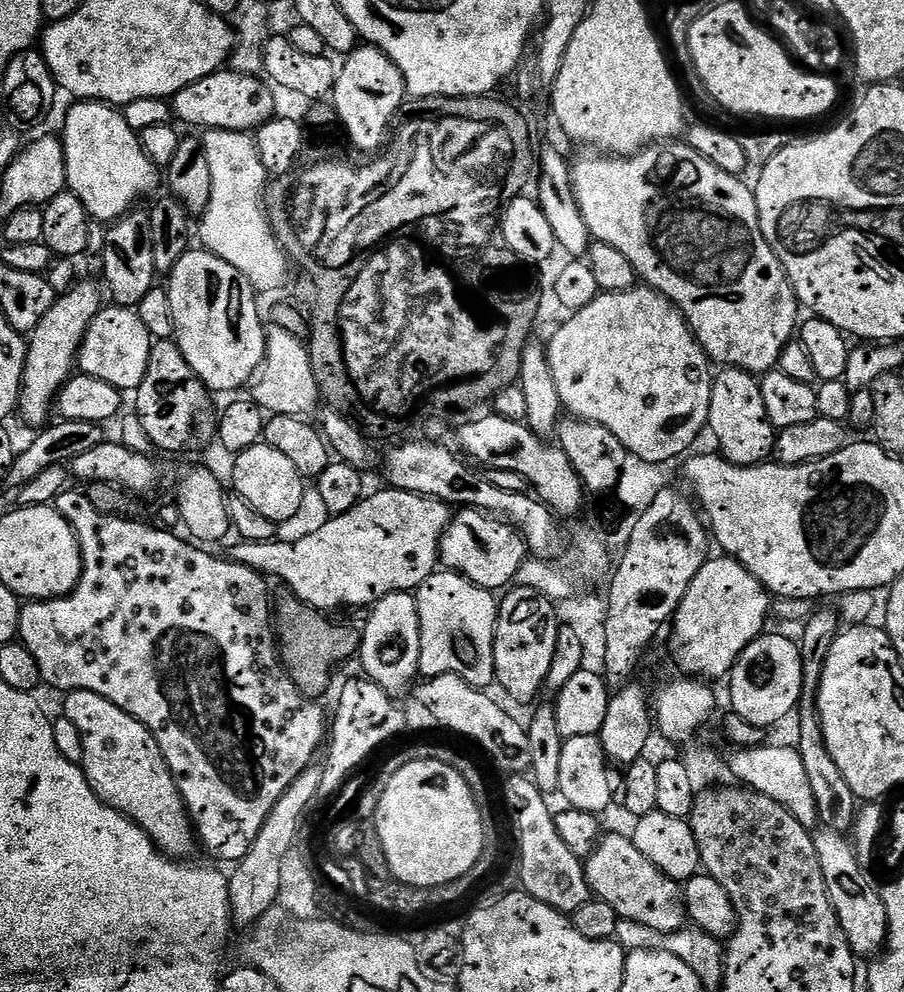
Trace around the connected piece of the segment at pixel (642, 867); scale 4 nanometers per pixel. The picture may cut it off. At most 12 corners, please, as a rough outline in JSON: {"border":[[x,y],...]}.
{"border":[[627,835],[606,836],[584,865],[593,897],[620,919],[676,932],[681,881]]}

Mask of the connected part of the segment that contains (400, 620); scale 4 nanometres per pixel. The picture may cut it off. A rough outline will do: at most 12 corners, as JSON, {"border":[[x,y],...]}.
{"border":[[412,592],[371,605],[358,653],[387,696],[409,695],[420,671]]}

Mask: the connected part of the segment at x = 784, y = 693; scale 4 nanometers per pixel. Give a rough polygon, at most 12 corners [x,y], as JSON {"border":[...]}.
{"border":[[761,634],[727,681],[731,711],[765,730],[802,694],[799,643]]}

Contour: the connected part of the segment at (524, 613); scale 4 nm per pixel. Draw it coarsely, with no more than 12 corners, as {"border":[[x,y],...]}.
{"border":[[516,586],[499,601],[495,683],[528,704],[547,685],[557,605]]}

